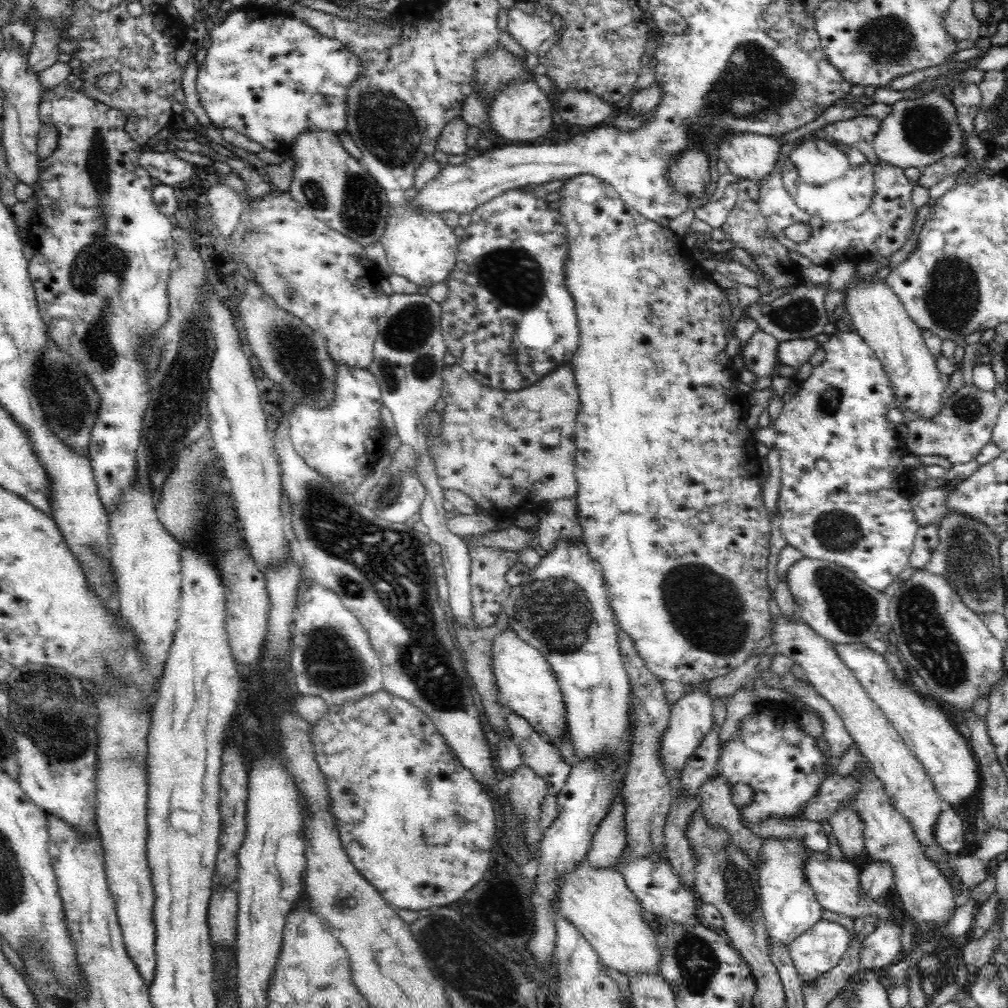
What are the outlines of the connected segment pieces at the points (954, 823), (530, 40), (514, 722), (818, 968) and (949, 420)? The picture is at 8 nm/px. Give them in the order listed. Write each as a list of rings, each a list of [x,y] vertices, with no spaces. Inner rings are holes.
[[[945,806],[938,814],[933,831],[936,843],[952,857],[960,857],[960,850],[966,847],[963,819],[954,812],[952,806]]]
[[[515,6],[507,10],[507,15],[507,31],[512,41],[524,49],[526,58],[533,58],[540,44],[554,34],[552,25],[542,21],[540,16],[526,14]]]
[[[508,710],[506,720],[523,764],[542,778],[547,794],[556,797],[566,784],[573,763],[566,760],[552,743],[540,737],[526,719]]]
[[[820,919],[797,937],[789,946],[789,954],[794,969],[798,973],[798,979],[802,981],[802,988],[811,987],[825,972],[834,968],[841,961],[851,942],[850,933],[845,927],[824,919]]]
[[[974,383],[971,386],[964,385],[952,396],[944,398],[941,412],[934,420],[914,420],[907,416],[908,437],[905,442],[914,454],[944,456],[952,465],[967,464],[974,461],[982,448],[991,442],[1000,410],[1002,403],[995,391],[980,390]]]

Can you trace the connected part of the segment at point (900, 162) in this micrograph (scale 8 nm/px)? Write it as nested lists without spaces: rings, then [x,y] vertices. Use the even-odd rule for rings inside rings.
[[[928,90],[922,92],[920,96],[902,98],[890,104],[890,114],[881,119],[880,127],[876,137],[872,142],[872,147],[878,158],[898,166],[898,168],[914,168],[922,169],[933,162],[940,159],[951,157],[954,155],[962,155],[965,151],[965,137],[962,137],[962,128],[956,117],[956,107],[951,97],[942,92],[942,90]]]

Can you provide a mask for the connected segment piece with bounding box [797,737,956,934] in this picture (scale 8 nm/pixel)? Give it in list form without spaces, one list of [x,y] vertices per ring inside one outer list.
[[[823,737],[816,738],[816,747],[820,753],[820,759],[824,763],[824,780],[818,786],[816,794],[810,798],[798,811],[801,819],[818,822],[822,825],[836,812],[852,810],[859,815],[864,824],[863,844],[872,862],[886,862],[893,873],[893,886],[898,891],[898,899],[902,900],[909,916],[917,925],[918,930],[928,932],[932,926],[942,928],[954,914],[954,895],[945,876],[936,863],[926,857],[924,847],[918,843],[910,822],[902,813],[898,813],[892,805],[892,800],[887,796],[885,786],[874,774],[873,766],[865,760],[854,764],[854,770],[848,776],[840,776],[837,770],[827,769],[827,766],[835,760],[831,748]]]

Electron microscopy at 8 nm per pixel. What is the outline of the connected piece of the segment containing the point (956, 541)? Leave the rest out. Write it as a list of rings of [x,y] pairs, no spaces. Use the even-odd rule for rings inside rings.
[[[947,510],[938,520],[936,531],[938,544],[922,569],[946,579],[946,583],[958,593],[960,601],[981,619],[988,614],[1004,615],[1006,589],[999,551],[1003,537],[996,534],[993,527],[957,510]]]

